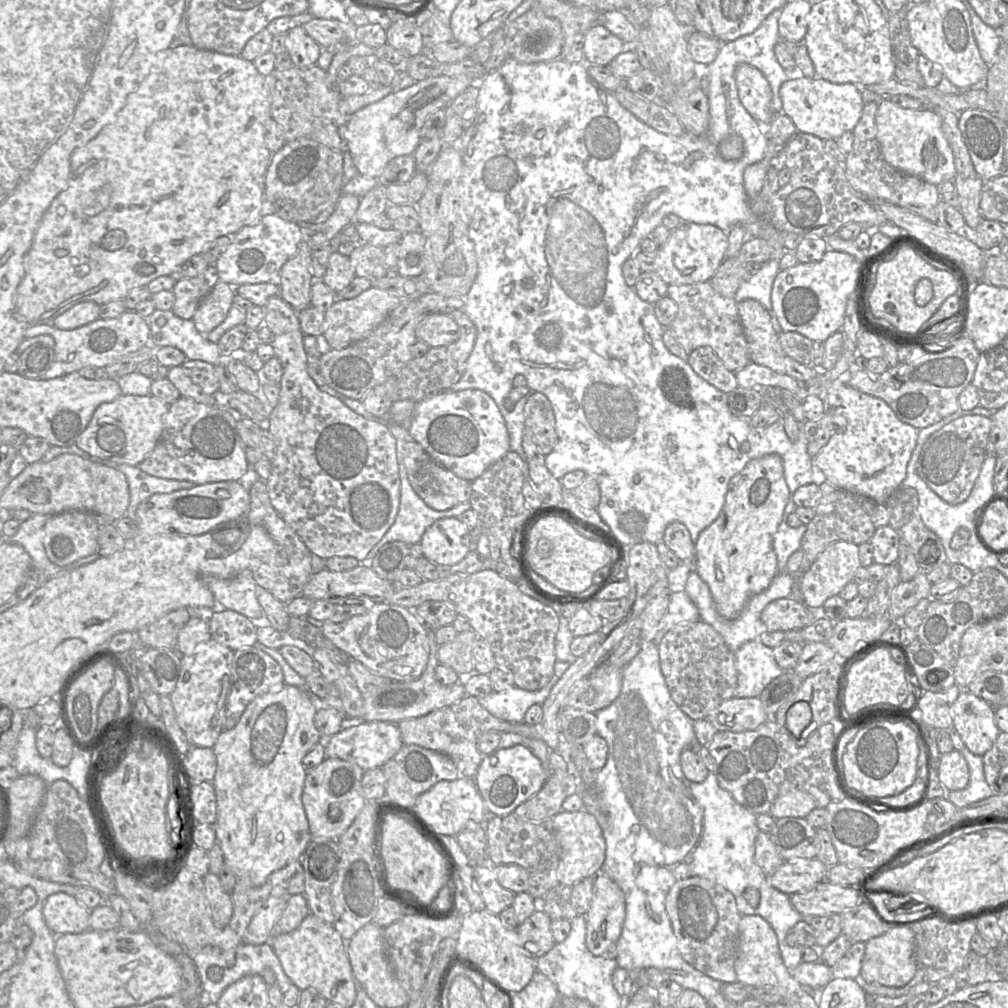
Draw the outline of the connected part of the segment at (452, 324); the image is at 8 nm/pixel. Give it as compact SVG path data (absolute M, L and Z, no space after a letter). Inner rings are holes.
M427 313L416 328L418 341L423 341L430 348L446 346L460 336L460 329L450 314Z

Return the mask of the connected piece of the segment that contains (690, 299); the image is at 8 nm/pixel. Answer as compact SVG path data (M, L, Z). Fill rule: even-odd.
M709 281L670 284L667 296L676 302L678 312L669 328L664 329L670 329L673 332L687 355L698 347L708 346L713 349L724 366L732 372L743 369L751 362L737 303L733 298L718 294Z

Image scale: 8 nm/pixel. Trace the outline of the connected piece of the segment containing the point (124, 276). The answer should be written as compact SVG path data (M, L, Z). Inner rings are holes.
M196 46L169 47L160 51L155 57L147 77L141 83L141 85L129 96L124 108L119 112L117 117L110 124L104 127L91 142L79 148L73 154L68 184L66 188L54 199L54 201L51 203L43 215L29 251L25 257L23 264L23 277L14 294L14 316L25 324L49 323L57 315L65 312L69 308L81 302L91 301L97 303L98 305L103 305L112 301L123 300L131 290L139 287L147 287L151 281L160 276L171 275L191 256L197 253L201 253L204 247L215 238L226 234L236 233L243 227L257 225L263 216L265 178L273 154L265 145L266 124L267 121L272 118L270 106L271 104L268 94L268 85L266 84L266 78L256 69L253 61L248 61L240 55L227 55Z

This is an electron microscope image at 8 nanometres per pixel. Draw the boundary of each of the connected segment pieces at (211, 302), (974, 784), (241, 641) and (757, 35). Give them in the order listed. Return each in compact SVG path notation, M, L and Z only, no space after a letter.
M219 281L202 299L192 318L202 335L207 335L226 319L235 294L235 288Z
M966 746L960 752L968 763L970 781L967 787L962 790L946 790L946 798L956 807L963 808L988 798L994 793L985 779L983 757L972 753Z
M216 607L208 622L211 638L233 651L257 642L257 627L246 616Z
M781 9L771 12L760 26L751 34L741 36L733 41L722 43L719 52L710 64L705 66L704 75L708 78L706 95L709 101L710 121L705 134L713 144L719 144L730 135L738 135L744 141L744 154L748 155L748 164L744 169L764 158L768 139L764 126L755 120L742 105L735 80L735 70L743 63L760 70L772 89L771 107L774 114L782 113L782 101L779 96L781 85L792 76L777 61L774 46L781 40L778 32L778 20Z

